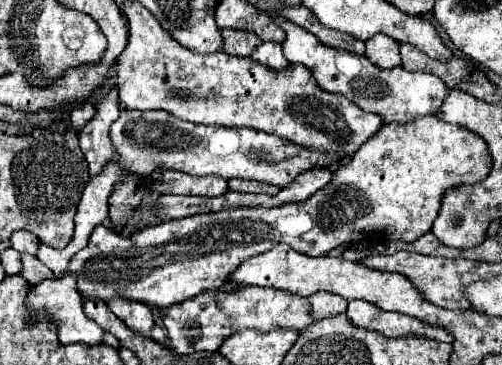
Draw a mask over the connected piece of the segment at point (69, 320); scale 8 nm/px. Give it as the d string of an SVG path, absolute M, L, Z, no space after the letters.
M67 274L63 278L51 278L51 280L43 280L37 286L29 288L29 296L27 296L27 306L29 306L29 316L37 316L39 312L47 312L49 320L53 320L53 324L57 326L57 340L65 346L65 344L101 344L103 338L103 330L89 320L83 314L83 302L81 302L81 294L77 292L77 276Z

